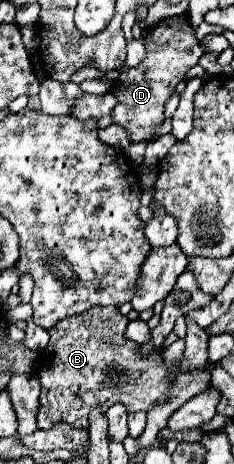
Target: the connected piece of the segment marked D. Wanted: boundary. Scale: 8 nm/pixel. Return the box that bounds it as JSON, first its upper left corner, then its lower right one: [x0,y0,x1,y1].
[114,16,204,142]

